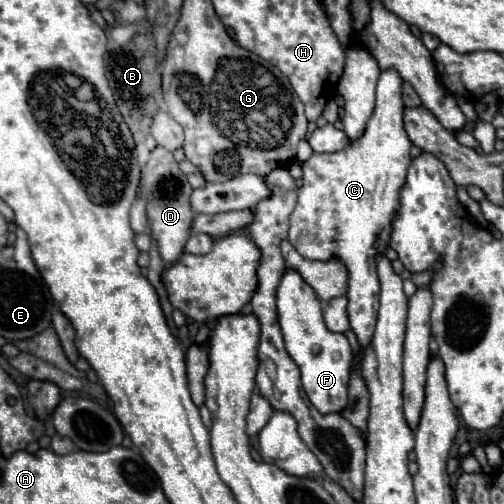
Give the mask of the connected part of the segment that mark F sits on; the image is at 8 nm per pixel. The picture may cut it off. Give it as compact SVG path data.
M291 267L285 269L277 289L277 311L279 311L279 325L285 339L285 349L301 371L303 391L307 393L309 401L319 413L343 411L343 407L347 405L347 383L353 363L349 341L345 335L333 333L325 327L321 303L315 291Z

